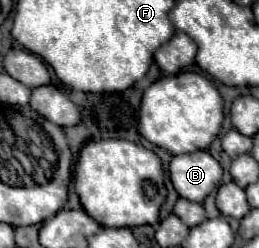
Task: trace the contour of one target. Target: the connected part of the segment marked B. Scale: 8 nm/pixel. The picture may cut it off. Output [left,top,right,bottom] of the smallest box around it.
[169,150,223,202]

